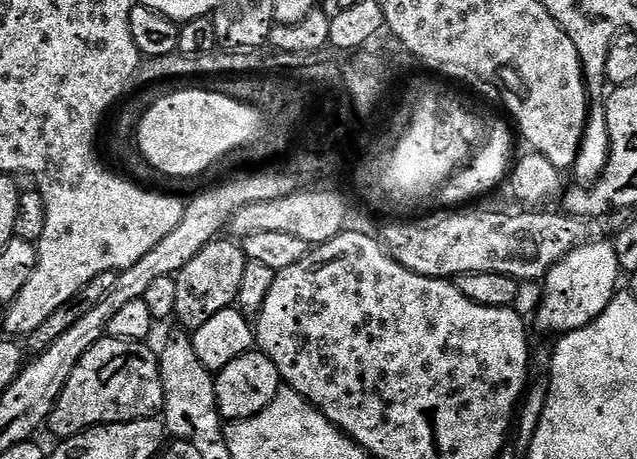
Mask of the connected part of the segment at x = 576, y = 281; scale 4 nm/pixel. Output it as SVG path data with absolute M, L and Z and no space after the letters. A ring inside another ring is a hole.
M604 238L601 240L591 240L589 243L585 243L577 247L576 250L570 251L569 254L561 260L561 262L557 263L557 265L553 266L550 271L547 272L542 281L539 308L535 315L535 322L537 322L538 328L545 332L555 332L554 334L566 334L575 329L580 329L581 326L587 326L589 322L595 321L596 318L604 312L609 302L612 301L619 288L619 285L617 285L619 279L621 279L621 273L619 270L619 263L617 262L617 252L614 243L610 239Z

